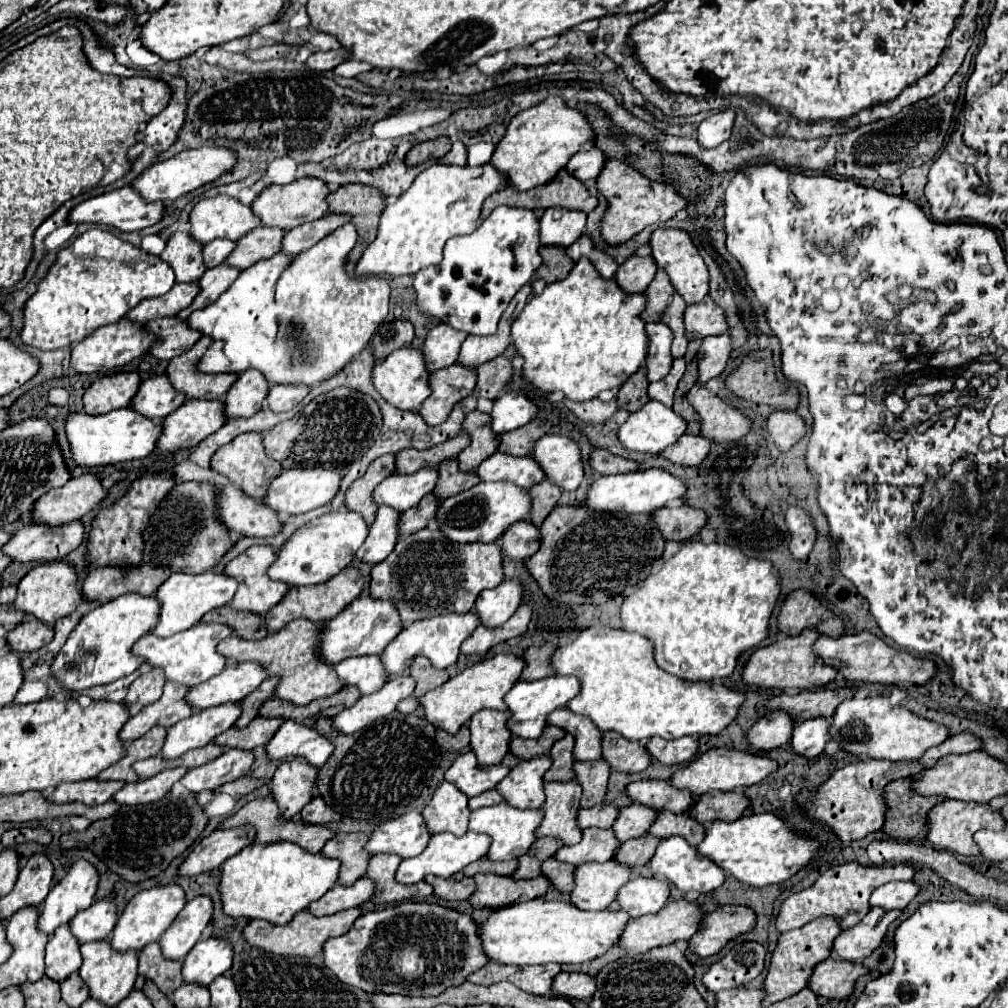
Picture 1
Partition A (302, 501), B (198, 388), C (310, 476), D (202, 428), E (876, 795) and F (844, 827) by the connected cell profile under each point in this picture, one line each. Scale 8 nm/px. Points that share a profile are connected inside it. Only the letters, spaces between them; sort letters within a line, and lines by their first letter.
A C
B
D
E F

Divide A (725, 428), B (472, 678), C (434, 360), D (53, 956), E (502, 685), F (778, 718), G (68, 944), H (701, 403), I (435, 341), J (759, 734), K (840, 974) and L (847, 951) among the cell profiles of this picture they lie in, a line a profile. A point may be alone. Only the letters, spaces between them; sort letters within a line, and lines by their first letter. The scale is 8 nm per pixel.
A H
B E
C I
D G
F J
K
L

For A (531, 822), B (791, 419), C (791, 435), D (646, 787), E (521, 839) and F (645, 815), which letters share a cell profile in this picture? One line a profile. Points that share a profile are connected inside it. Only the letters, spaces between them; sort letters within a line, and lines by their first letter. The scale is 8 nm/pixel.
A E
B C
D
F

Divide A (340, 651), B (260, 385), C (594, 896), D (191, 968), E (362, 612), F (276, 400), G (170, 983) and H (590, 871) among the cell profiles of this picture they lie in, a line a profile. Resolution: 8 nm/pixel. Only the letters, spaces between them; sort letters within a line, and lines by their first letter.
A E
B
C H
D
F
G

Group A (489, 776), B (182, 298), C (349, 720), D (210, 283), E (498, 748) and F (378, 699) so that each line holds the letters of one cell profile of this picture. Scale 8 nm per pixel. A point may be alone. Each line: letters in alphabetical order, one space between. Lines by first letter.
A
B
C F
D
E

